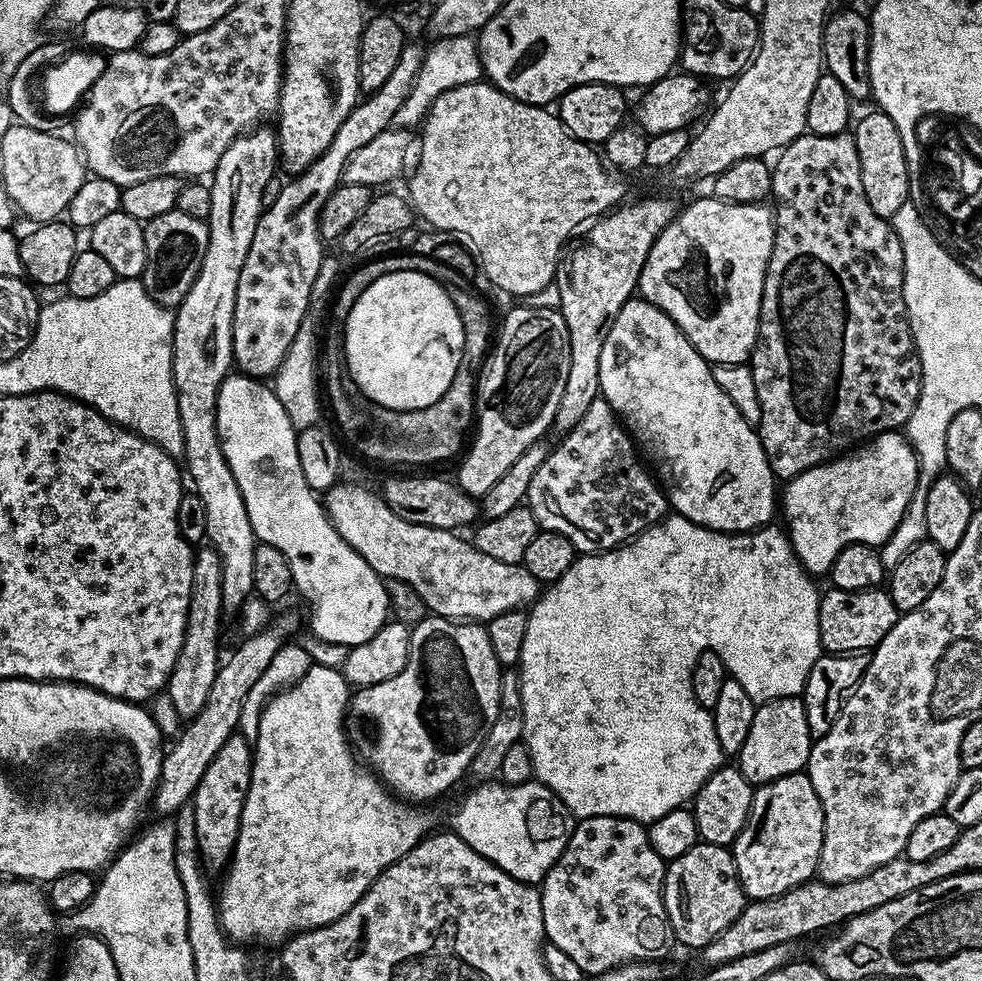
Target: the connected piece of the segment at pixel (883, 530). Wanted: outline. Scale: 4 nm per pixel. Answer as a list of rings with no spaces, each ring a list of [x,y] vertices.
[[[900,430],[879,432],[867,441],[866,446],[857,447],[839,458],[833,458],[792,477],[782,488],[782,516],[784,512],[786,535],[800,565],[813,577],[820,578],[823,572],[824,575],[831,573],[834,558],[838,558],[838,554],[846,546],[884,544],[890,534],[894,534],[898,522],[902,522],[902,514],[906,506],[910,506],[910,498],[918,486],[919,477],[916,452]]]

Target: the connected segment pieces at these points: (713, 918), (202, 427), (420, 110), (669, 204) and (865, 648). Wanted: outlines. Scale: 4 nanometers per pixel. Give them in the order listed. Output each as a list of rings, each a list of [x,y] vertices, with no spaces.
[[[697,842],[677,860],[667,861],[664,870],[664,905],[677,945],[703,950],[742,914],[744,890],[736,878],[732,853],[723,844]]]
[[[253,127],[243,133],[222,154],[216,171],[211,173],[211,214],[208,219],[208,242],[206,255],[199,268],[198,278],[190,286],[186,298],[175,309],[172,327],[172,381],[175,383],[176,405],[179,408],[179,421],[182,422],[184,438],[184,454],[182,457],[185,473],[190,476],[191,487],[203,502],[206,509],[207,541],[219,554],[220,558],[220,597],[224,603],[231,601],[230,588],[235,576],[250,578],[254,568],[254,550],[257,538],[250,526],[249,514],[242,501],[241,491],[234,481],[234,474],[226,464],[222,454],[220,440],[217,437],[216,406],[217,392],[221,383],[230,374],[233,367],[233,312],[237,300],[238,279],[242,265],[246,262],[250,244],[254,238],[254,230],[263,212],[261,206],[262,192],[266,190],[266,182],[278,172],[278,141],[271,127]]]
[[[471,35],[466,36],[446,36],[435,41],[436,45],[425,51],[424,61],[420,67],[418,78],[414,82],[414,86],[410,90],[410,95],[406,97],[406,102],[402,102],[398,114],[394,114],[392,119],[393,125],[400,130],[412,130],[423,121],[428,115],[428,107],[438,99],[442,94],[446,94],[446,90],[454,90],[458,86],[466,86],[467,84],[477,83],[481,79],[482,69],[480,67],[480,50],[477,41]]]
[[[644,196],[633,204],[628,203],[621,203],[611,212],[597,216],[583,229],[584,236],[577,235],[565,247],[560,253],[560,261],[556,263],[554,288],[560,291],[558,310],[570,334],[570,374],[566,374],[566,390],[562,390],[562,402],[558,402],[554,421],[555,431],[560,431],[560,434],[567,434],[579,422],[582,414],[586,414],[590,402],[594,402],[600,396],[598,366],[602,354],[602,342],[606,342],[606,334],[614,318],[622,310],[622,306],[627,300],[633,299],[640,282],[644,257],[650,254],[650,246],[654,246],[658,234],[666,230],[668,223],[676,219],[678,211],[678,204],[676,205],[668,196]]]
[[[829,587],[821,595],[818,610],[820,646],[828,654],[864,654],[878,647],[896,625],[898,613],[883,587],[851,592]]]

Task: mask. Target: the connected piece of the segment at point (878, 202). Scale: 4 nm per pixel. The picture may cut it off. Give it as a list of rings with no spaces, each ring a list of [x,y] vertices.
[[[871,111],[860,121],[855,121],[851,134],[854,146],[858,146],[858,166],[862,166],[862,190],[866,190],[866,202],[870,202],[870,210],[874,210],[874,214],[891,218],[910,200],[910,148],[902,142],[898,126],[890,122],[885,112]]]

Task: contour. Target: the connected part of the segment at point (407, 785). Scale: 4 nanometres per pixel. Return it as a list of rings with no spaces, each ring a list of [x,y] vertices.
[[[429,614],[411,629],[406,666],[386,682],[356,688],[351,693],[344,718],[348,743],[355,755],[374,770],[393,793],[416,802],[432,800],[451,784],[458,783],[464,772],[466,776],[474,754],[478,754],[482,742],[486,742],[486,734],[490,734],[490,726],[494,726],[494,718],[498,718],[501,675],[501,662],[494,654],[494,646],[490,646],[483,623],[457,622]]]

